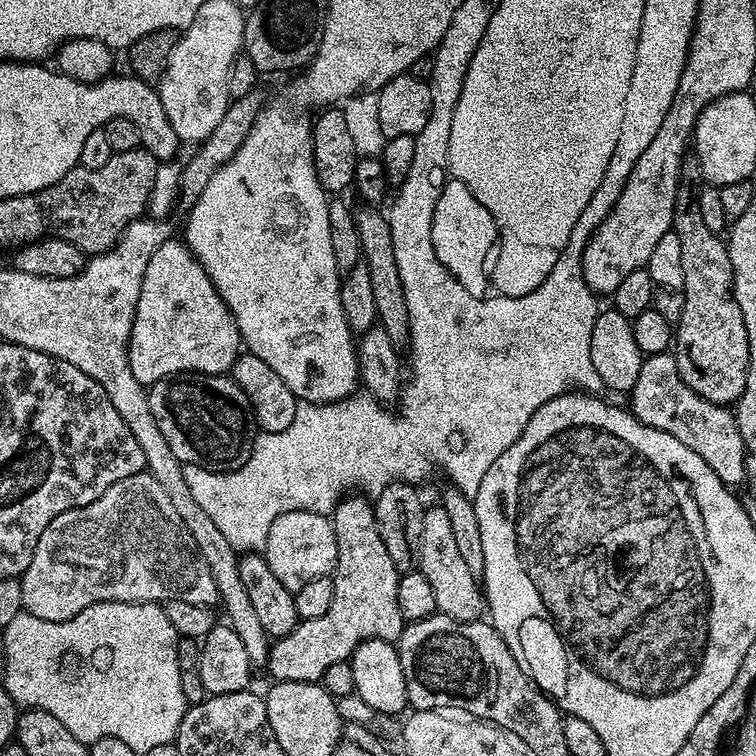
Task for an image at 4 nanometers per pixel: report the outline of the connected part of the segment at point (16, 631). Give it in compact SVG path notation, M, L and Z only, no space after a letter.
M102 602L90 606L86 610L82 610L82 614L62 622L46 622L46 618L34 618L34 614L22 610L18 614L18 618L12 619L2 629L2 636L4 636L4 680L2 680L2 687L8 691L10 698L14 698L14 702L21 709L37 708L38 710L46 710L46 714L54 714L54 718L58 718L58 722L62 722L62 726L66 726L66 730L70 730L72 737L85 746L91 746L98 738L119 738L138 754L146 754L150 750L154 750L154 746L162 746L175 741L178 726L186 711L186 701L182 694L182 682L178 670L178 650L176 649L178 637L174 626L170 626L164 609L159 603L119 604L118 602Z

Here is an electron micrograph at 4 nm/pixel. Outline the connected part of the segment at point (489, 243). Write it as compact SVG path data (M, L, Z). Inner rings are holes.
M447 179L435 204L431 222L431 245L434 246L438 260L450 270L452 276L468 293L479 297L487 293L490 282L486 263L490 248L495 247L497 238L493 216L470 194L469 187L457 180Z

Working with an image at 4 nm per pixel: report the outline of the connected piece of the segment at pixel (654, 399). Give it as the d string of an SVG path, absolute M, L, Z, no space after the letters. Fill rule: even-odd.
M671 351L644 357L642 371L638 374L638 382L634 382L630 399L632 415L646 426L654 426L654 430L674 434L682 446L690 446L690 450L694 450L694 454L698 454L698 458L718 474L723 484L737 486L745 483L746 449L733 409L694 394L694 390L682 382L676 357Z

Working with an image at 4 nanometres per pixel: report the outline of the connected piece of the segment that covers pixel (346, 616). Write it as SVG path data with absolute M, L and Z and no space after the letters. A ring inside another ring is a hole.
M360 494L345 495L344 499L331 512L330 519L334 526L334 538L338 542L336 570L331 575L334 582L334 599L330 602L330 610L326 610L326 614L322 614L322 618L300 620L295 630L279 637L269 647L266 672L272 675L273 681L323 681L326 666L334 666L334 662L343 660L351 661L353 650L362 642L367 640L396 642L404 632L406 621L398 610L398 582L402 573L394 566L390 553L386 551L386 545L382 543L382 534L378 534L373 501Z

